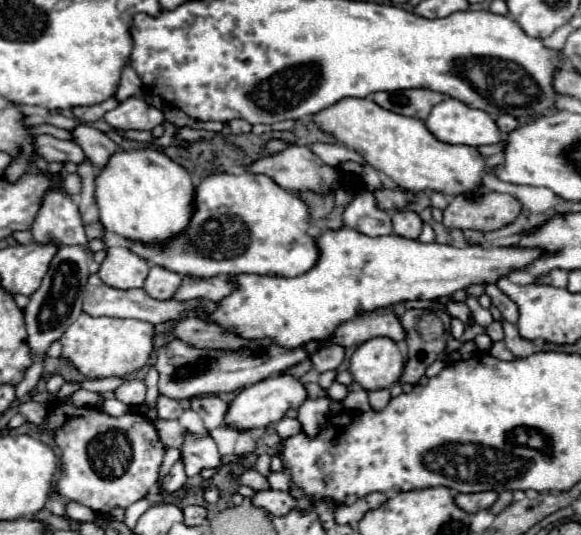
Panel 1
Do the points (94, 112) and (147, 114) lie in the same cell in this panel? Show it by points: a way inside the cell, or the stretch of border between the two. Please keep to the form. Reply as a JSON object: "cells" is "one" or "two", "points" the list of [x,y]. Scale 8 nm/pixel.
{"cells":"two","points":[[103,119],[104,115],[108,111],[115,109],[121,102]]}

